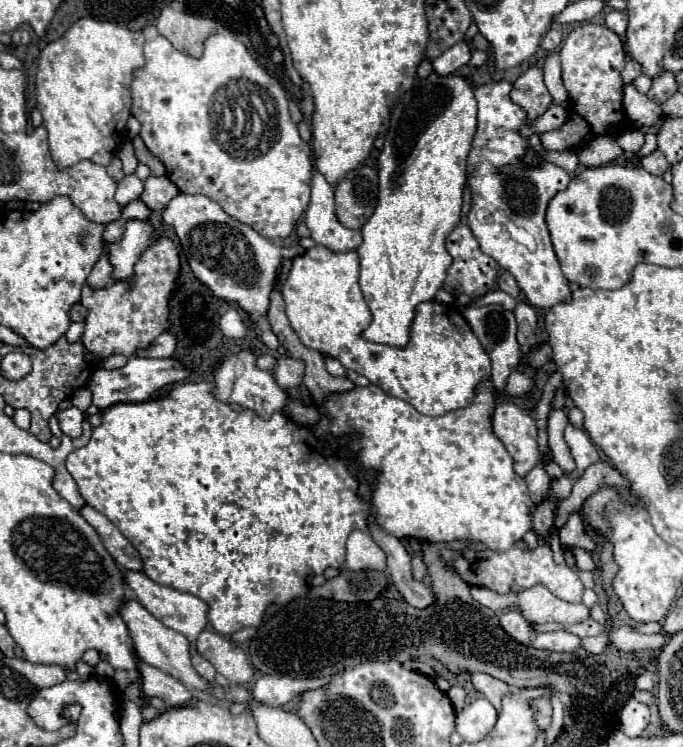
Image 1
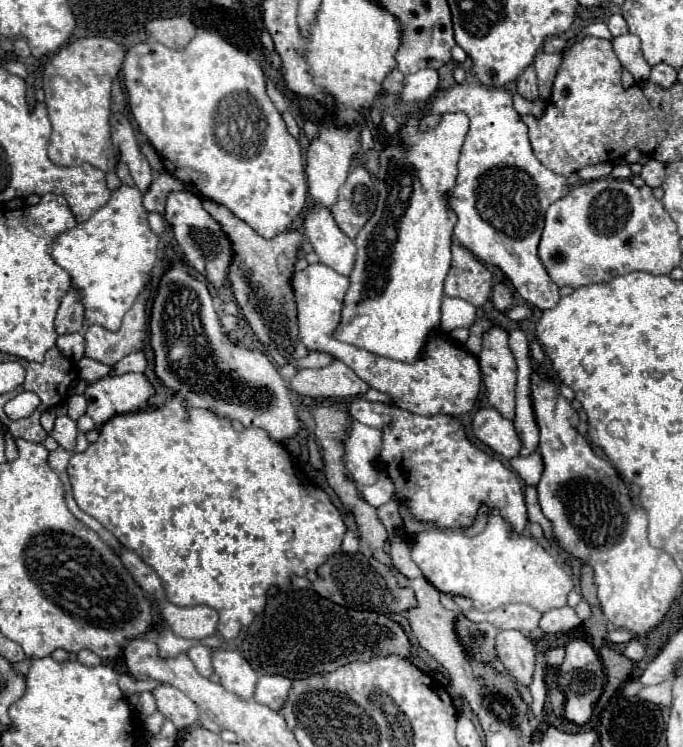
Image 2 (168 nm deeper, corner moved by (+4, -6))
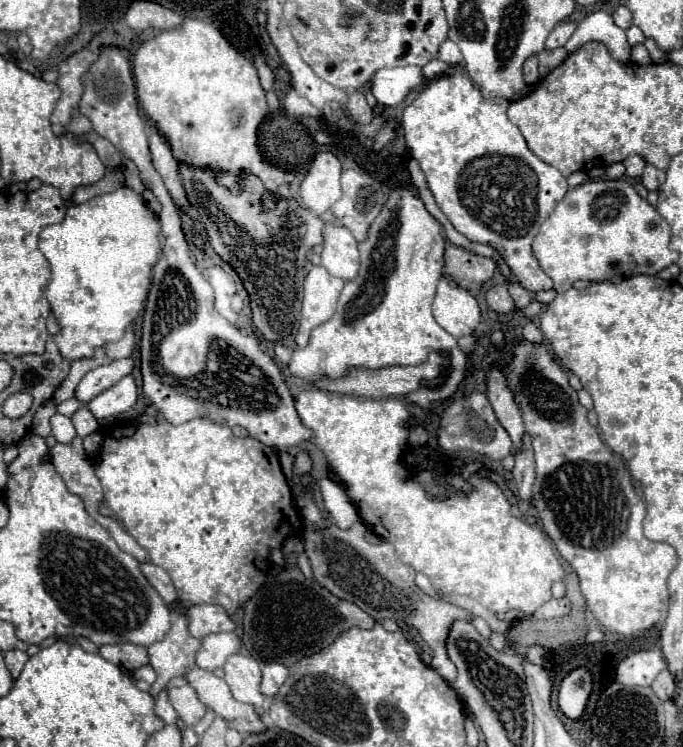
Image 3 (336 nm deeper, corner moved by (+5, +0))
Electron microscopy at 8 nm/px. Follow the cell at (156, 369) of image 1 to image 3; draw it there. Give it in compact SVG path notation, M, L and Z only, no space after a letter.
M127 375L113 387L99 393L93 401L89 401L89 411L97 419L107 419L129 411L135 403L137 403L137 385L133 375Z

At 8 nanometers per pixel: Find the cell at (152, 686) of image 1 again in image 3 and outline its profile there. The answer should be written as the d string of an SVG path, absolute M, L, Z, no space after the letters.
M169 685L167 695L169 695L169 701L171 701L173 709L177 711L179 719L189 727L195 725L207 711L205 705L197 699L197 693L189 685L183 685L183 687Z

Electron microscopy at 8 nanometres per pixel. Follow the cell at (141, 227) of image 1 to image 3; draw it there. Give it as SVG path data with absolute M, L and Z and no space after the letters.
M119 191L97 195L81 205L69 205L63 223L47 225L39 235L39 249L51 265L53 279L45 287L51 311L61 325L61 335L53 337L61 355L67 361L91 357L95 347L109 341L119 341L125 327L133 323L143 309L151 287L151 271L161 253L161 225L155 213L145 205L143 197L134 191Z

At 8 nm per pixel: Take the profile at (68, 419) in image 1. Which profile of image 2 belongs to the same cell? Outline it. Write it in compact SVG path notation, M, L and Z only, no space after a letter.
M58 417L54 421L54 429L52 429L52 437L58 441L60 447L64 447L66 451L74 451L76 447L76 421L72 421L70 417Z

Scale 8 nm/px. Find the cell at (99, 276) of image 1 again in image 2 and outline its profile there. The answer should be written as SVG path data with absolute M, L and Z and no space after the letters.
M70 289L64 295L64 299L60 303L60 309L56 313L56 319L54 319L56 333L66 335L66 333L84 331L82 317L84 317L84 309L82 309L82 303L80 303L80 295L78 295L76 289Z

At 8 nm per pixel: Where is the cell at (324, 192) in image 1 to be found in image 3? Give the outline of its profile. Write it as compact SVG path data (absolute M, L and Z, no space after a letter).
M339 223L323 225L323 251L321 263L331 273L343 281L355 279L359 267L357 241L351 231Z

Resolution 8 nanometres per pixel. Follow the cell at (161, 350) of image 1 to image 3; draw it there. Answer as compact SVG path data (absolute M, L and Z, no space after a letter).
M127 357L127 359L115 359L109 365L101 365L101 367L89 371L81 379L81 383L77 385L75 397L89 403L93 397L97 397L101 391L109 389L113 383L117 383L121 377L129 375L131 371L133 371L133 359L131 357Z

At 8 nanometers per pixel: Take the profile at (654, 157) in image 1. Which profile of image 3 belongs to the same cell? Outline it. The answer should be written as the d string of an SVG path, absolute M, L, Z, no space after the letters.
M645 165L641 181L649 191L655 191L655 189L661 187L661 183L665 183L665 171L661 171L661 169L653 167L653 165Z

